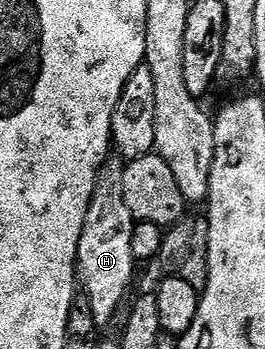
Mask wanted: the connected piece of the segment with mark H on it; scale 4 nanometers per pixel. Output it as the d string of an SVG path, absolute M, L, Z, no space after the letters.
M101 173L76 249L78 278L82 283L82 294L88 297L86 310L97 327L106 325L115 316L116 309L132 282L134 263L130 252L130 236L133 225L131 214L122 200L119 177L115 173Z

